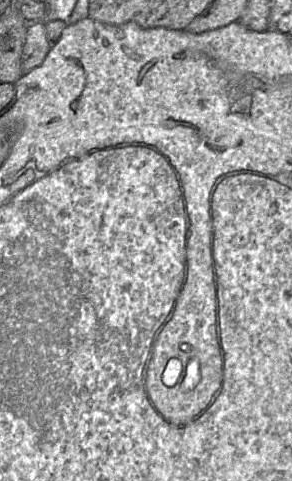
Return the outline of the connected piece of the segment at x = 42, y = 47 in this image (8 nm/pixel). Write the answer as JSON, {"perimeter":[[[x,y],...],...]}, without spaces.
{"perimeter":[[[29,23],[21,55],[22,73],[28,73],[41,65],[50,48],[45,33],[45,23]]]}

